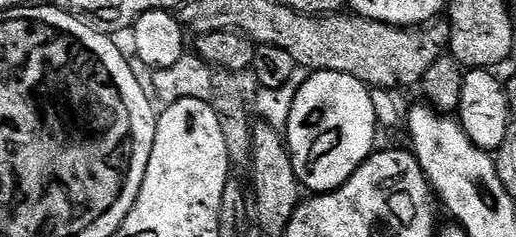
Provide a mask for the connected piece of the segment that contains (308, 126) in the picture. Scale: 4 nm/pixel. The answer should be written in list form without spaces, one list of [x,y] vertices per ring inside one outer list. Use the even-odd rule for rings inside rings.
[[[315,71],[300,88],[295,97],[292,114],[292,154],[296,177],[303,188],[310,193],[336,191],[343,187],[356,173],[364,160],[370,158],[375,150],[374,134],[380,131],[376,121],[376,109],[372,109],[371,88],[361,83],[356,77],[331,71]]]

